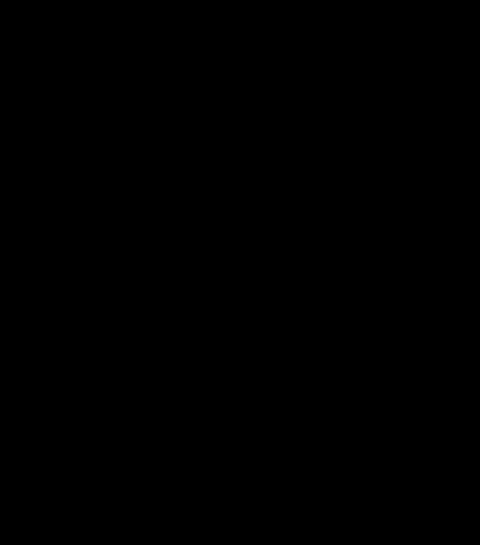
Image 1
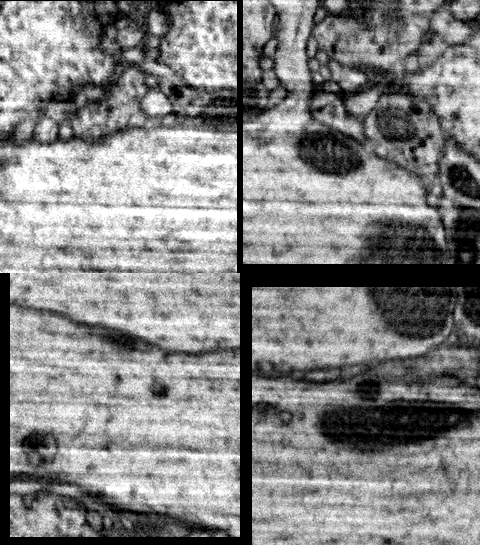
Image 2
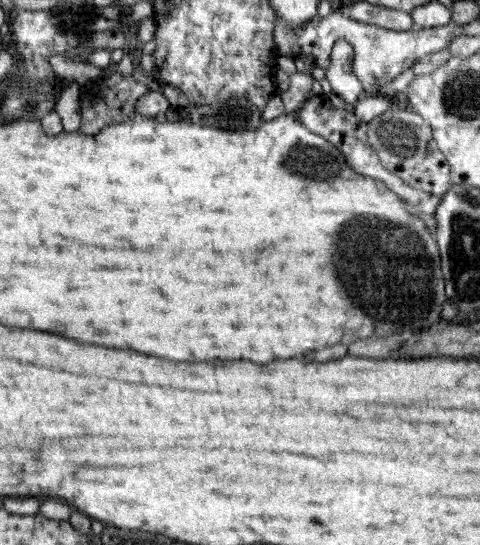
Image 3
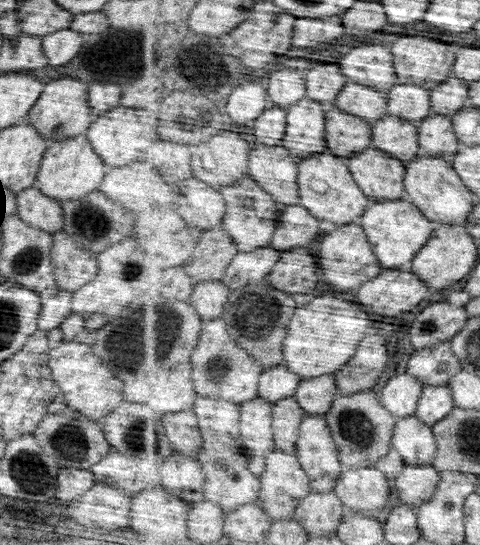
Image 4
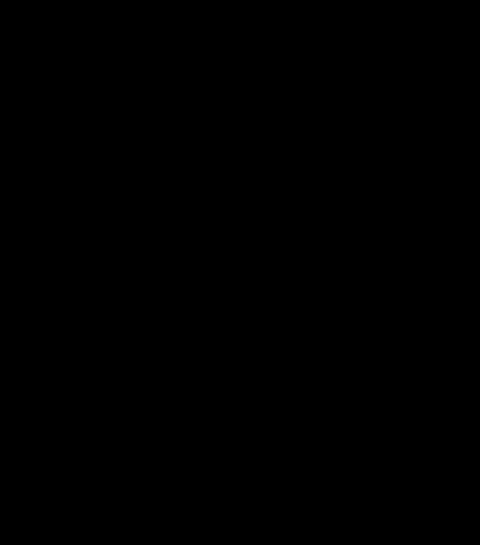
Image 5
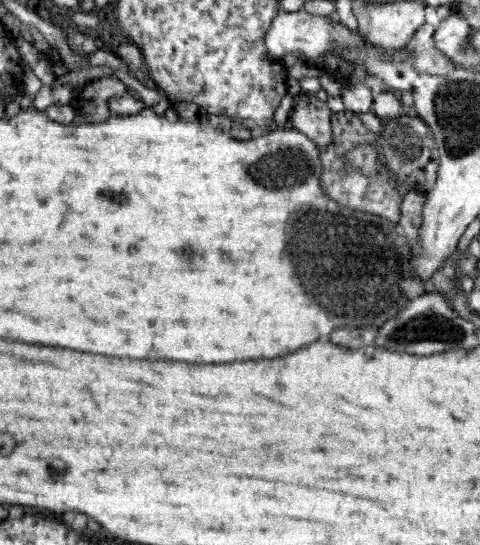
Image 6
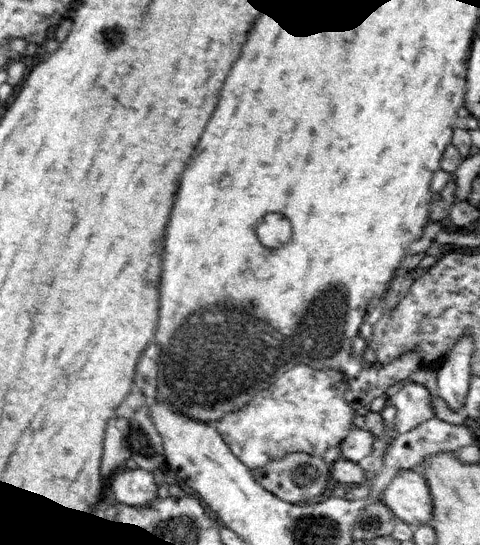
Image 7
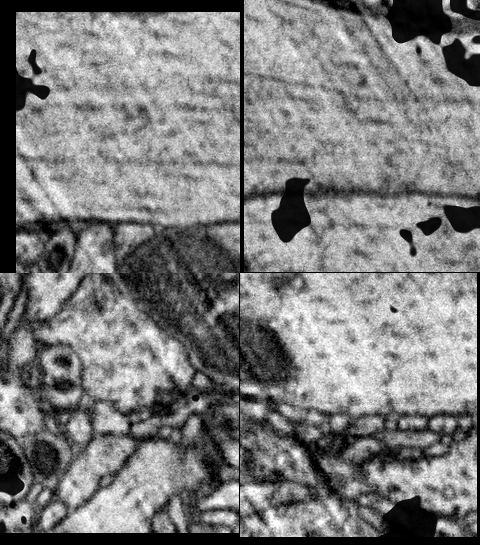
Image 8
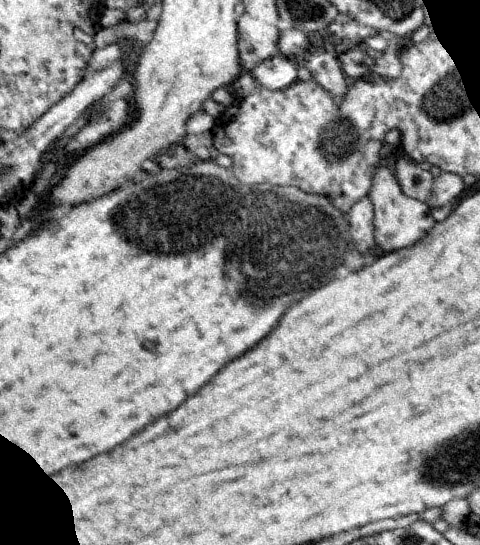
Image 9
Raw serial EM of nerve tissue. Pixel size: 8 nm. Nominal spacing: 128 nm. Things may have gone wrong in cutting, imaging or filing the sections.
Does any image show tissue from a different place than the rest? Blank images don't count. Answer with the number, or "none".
4

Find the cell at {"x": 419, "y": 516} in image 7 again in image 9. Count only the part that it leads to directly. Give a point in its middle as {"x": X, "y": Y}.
{"x": 259, "y": 36}

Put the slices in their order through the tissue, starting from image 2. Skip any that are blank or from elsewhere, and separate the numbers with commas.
2, 3, 6, 7, 8, 9

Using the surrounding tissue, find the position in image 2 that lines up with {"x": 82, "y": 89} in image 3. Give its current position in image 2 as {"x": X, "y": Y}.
{"x": 79, "y": 90}

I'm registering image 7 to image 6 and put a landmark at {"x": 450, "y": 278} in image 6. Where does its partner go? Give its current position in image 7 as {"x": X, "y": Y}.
{"x": 166, "y": 469}

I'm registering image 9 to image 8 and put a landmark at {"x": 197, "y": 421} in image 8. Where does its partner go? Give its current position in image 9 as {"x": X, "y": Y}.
{"x": 187, "y": 114}

